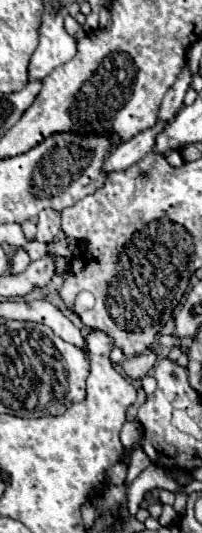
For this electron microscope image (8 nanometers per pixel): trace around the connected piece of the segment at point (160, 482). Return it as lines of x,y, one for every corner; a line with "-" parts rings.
151,463
147,469
143,469
135,481
129,485
129,513
135,515
139,509
139,503
143,501
143,495
150,489
164,489
177,493
177,485
173,478
169,477
161,467

